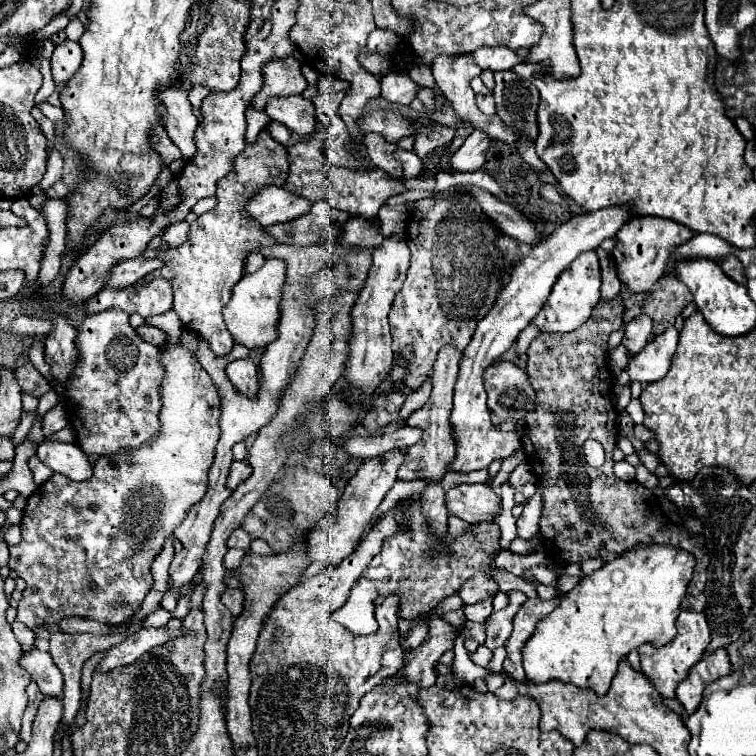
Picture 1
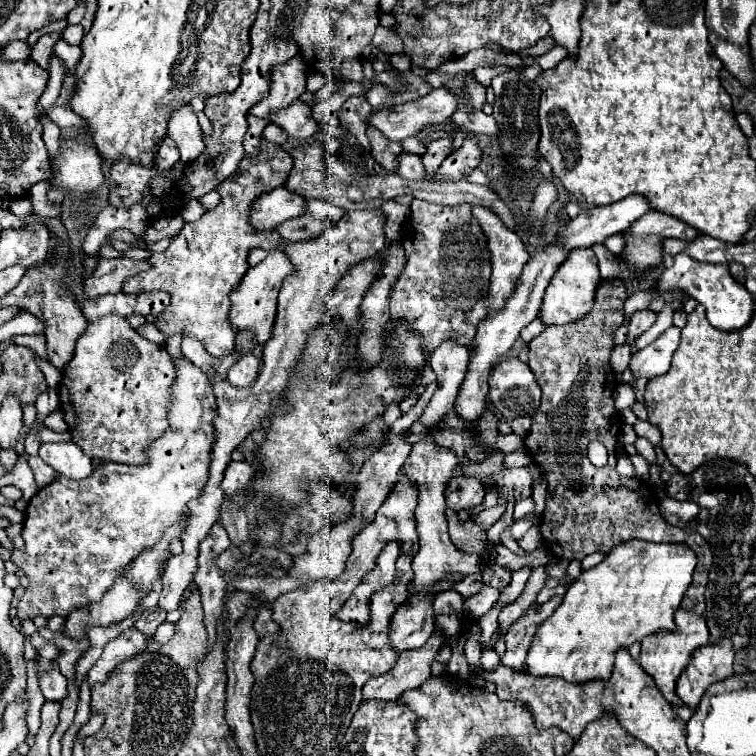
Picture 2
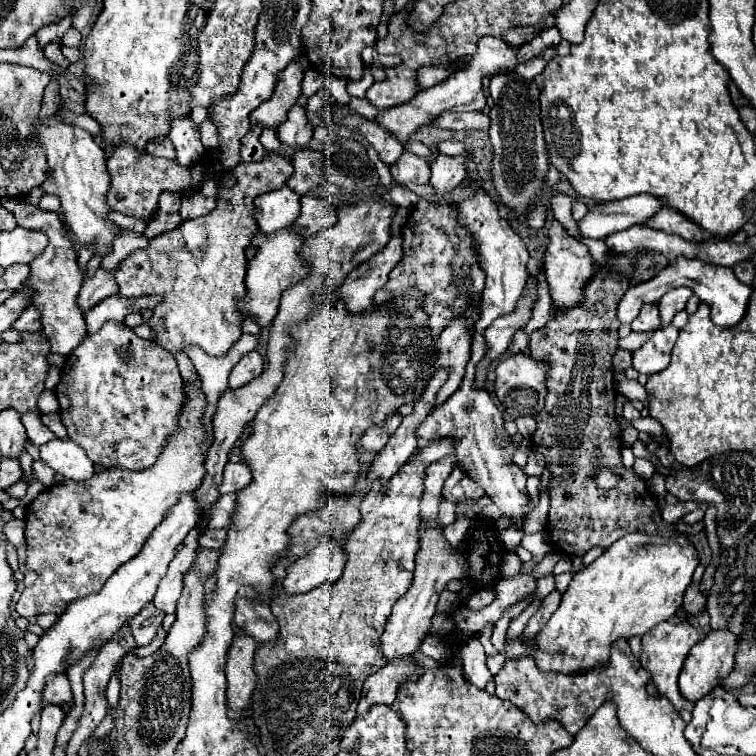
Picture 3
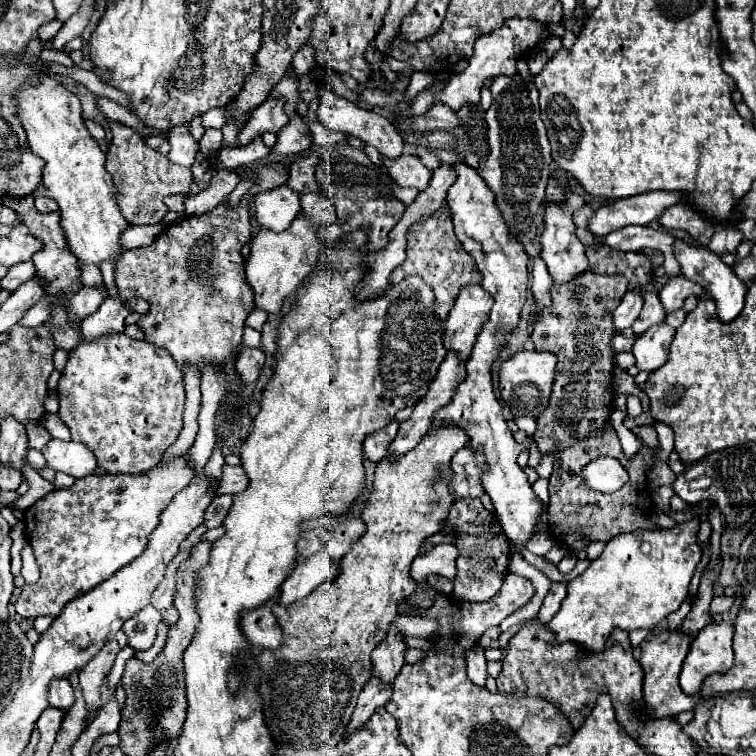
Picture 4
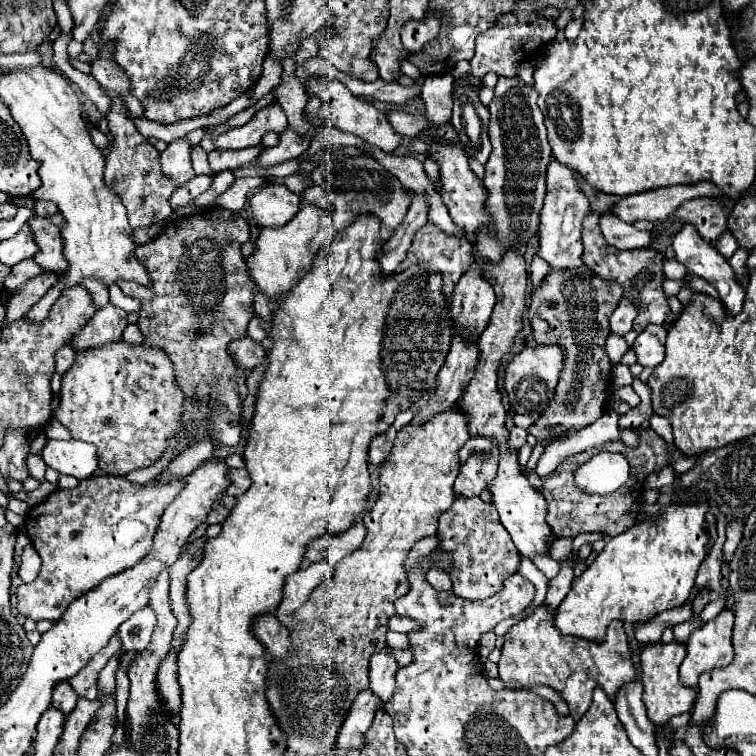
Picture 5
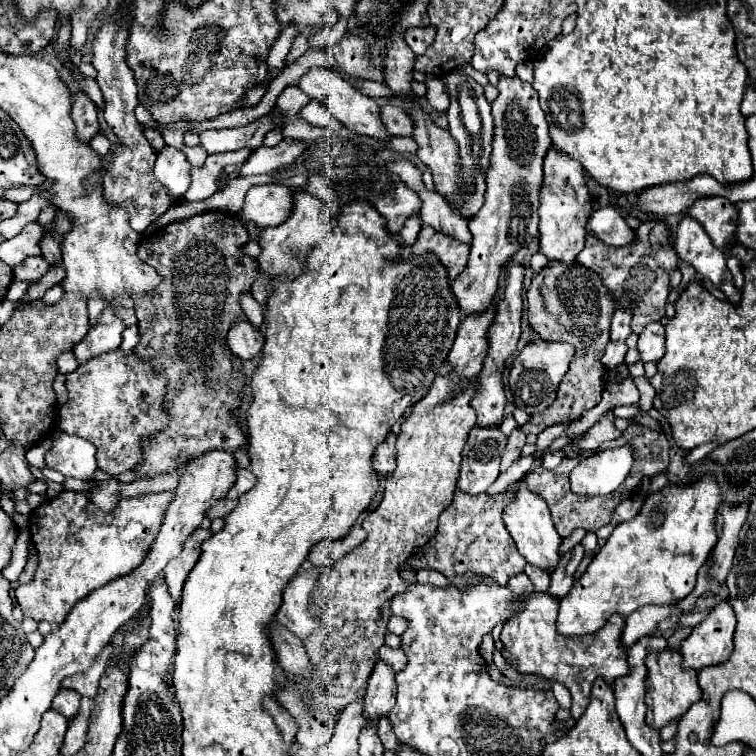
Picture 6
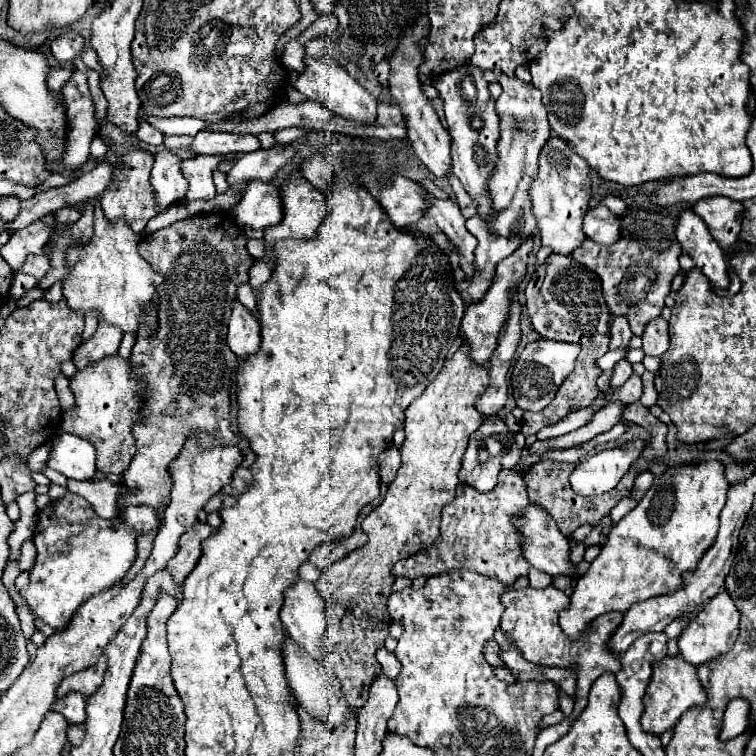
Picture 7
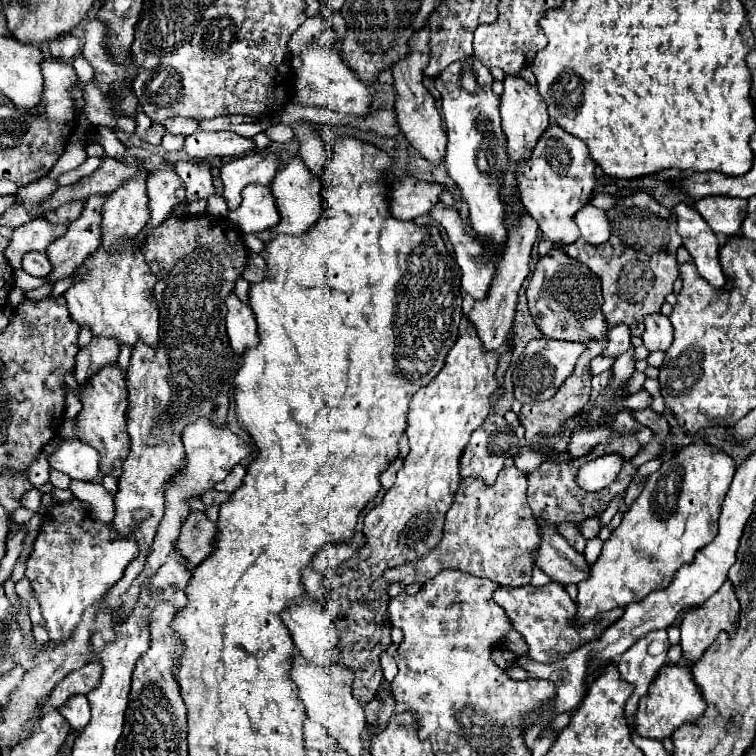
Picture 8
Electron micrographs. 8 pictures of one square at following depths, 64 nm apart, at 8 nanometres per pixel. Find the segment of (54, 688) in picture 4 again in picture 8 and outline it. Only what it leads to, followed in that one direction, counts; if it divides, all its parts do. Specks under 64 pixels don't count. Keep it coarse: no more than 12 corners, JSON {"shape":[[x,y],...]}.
{"shape":[[82,694],[68,698],[58,712],[72,730],[90,722],[90,706]]}

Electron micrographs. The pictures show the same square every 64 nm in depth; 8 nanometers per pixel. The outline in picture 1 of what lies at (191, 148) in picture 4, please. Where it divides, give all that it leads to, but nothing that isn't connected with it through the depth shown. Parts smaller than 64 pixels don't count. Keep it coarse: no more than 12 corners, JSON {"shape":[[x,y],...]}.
{"shape":[[160,86],[162,122],[188,162],[198,118],[186,92]]}

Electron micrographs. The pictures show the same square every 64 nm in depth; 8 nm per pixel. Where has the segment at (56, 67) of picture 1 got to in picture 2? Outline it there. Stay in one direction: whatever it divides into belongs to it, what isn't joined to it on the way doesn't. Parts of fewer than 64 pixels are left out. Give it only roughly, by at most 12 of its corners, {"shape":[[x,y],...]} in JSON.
{"shape":[[56,42],[58,58],[66,72],[74,70],[82,58],[80,46]]}

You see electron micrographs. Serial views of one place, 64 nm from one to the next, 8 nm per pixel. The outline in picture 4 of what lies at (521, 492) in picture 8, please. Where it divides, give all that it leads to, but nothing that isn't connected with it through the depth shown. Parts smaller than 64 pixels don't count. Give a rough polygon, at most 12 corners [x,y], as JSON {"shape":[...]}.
{"shape":[[480,498],[452,504],[454,600],[490,600],[512,546]]}

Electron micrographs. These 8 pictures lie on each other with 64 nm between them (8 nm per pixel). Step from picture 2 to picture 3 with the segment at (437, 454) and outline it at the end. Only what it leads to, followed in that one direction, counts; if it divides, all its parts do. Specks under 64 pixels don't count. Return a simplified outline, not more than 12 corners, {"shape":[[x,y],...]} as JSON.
{"shape":[[454,454],[428,464],[414,580],[394,604],[382,654],[414,654],[440,592],[466,558],[438,522]]}

